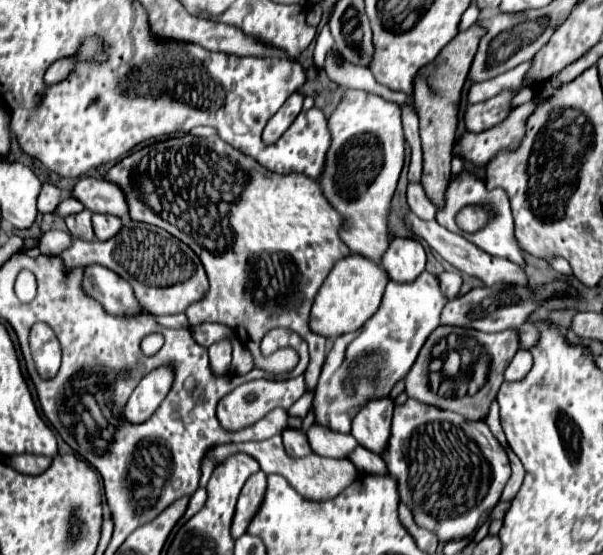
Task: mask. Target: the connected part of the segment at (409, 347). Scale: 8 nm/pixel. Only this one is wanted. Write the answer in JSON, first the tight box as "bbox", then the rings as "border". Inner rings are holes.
{"bbox":[313,272,447,432],"border":[[[421,272],[411,284],[395,284],[393,280],[389,280],[379,310],[359,330],[355,330],[351,334],[341,334],[341,336],[337,336],[333,340],[331,350],[327,354],[327,360],[323,364],[321,376],[319,376],[319,384],[315,388],[315,400],[313,400],[315,422],[319,422],[319,424],[323,424],[323,426],[327,426],[331,430],[351,432],[351,420],[359,412],[359,408],[371,396],[387,396],[391,392],[393,384],[397,380],[405,378],[405,374],[413,366],[421,346],[425,344],[427,336],[439,326],[439,314],[441,314],[445,304],[447,304],[447,300],[439,290],[437,276],[433,276],[429,272]],[[353,342],[355,342],[361,356],[347,356],[347,348]]]}

